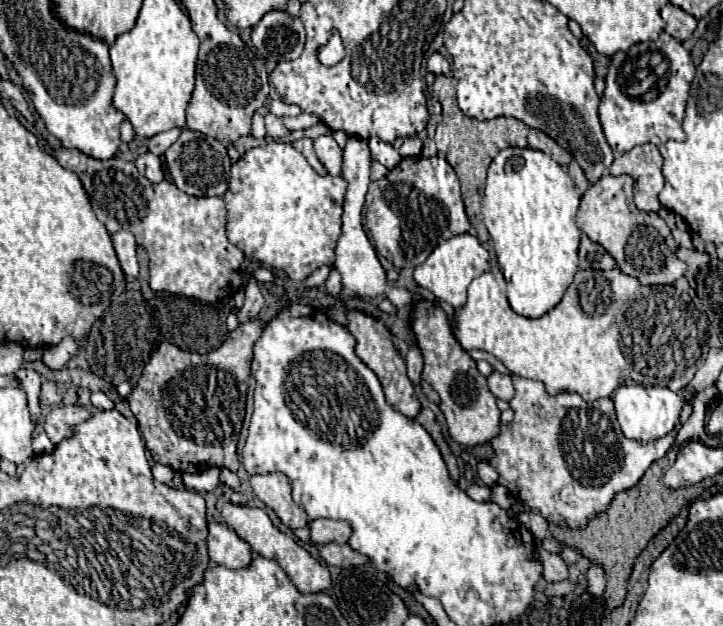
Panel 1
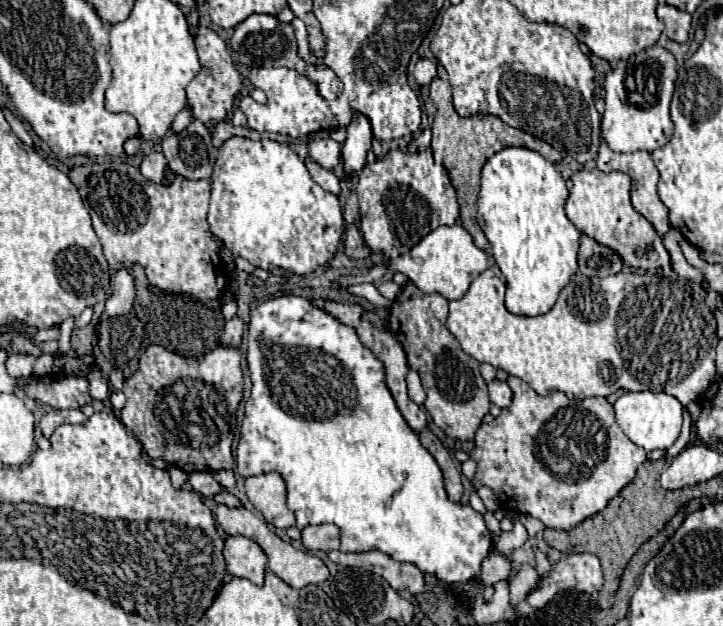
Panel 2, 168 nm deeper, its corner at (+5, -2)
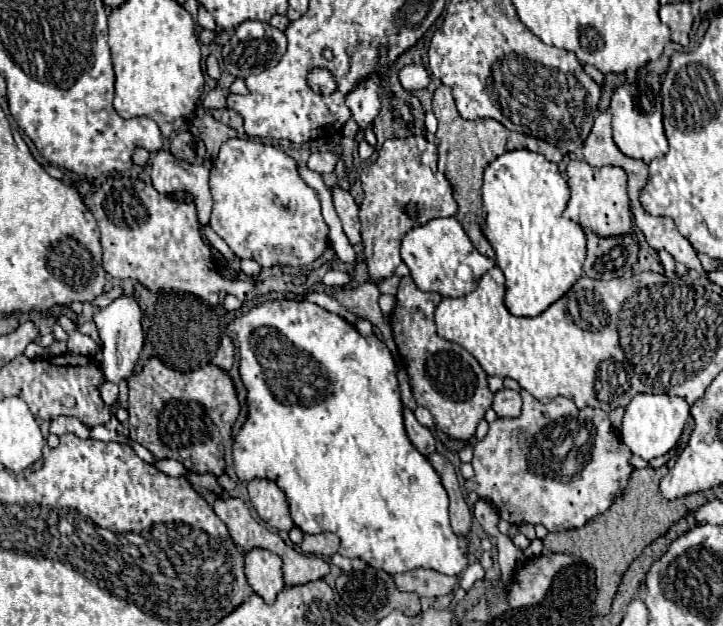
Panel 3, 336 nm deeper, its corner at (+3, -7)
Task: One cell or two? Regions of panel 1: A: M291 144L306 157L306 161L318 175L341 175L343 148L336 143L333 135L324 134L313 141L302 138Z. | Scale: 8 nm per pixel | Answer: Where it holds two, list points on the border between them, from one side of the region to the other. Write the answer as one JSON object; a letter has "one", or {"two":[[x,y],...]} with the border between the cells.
{"A":{"two":[[313,141],[312,145],[315,155],[329,174]]}}

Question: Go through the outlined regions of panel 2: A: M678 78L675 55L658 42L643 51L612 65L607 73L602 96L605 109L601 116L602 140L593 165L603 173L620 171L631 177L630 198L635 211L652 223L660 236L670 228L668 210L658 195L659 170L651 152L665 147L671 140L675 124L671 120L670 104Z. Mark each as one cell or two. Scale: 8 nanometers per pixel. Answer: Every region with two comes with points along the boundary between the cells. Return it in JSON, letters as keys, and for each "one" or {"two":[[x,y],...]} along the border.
{"A":{"two":[[603,140],[610,148],[618,152],[631,152],[641,149],[649,153]]}}

